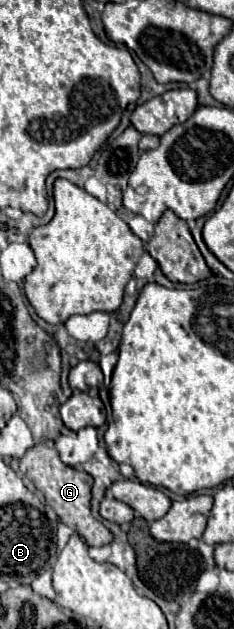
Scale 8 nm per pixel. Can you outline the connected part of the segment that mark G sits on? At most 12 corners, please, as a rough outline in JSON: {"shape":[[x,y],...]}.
{"shape":[[36,443],[26,473],[62,523],[90,547],[112,533],[90,513],[92,477]]}

